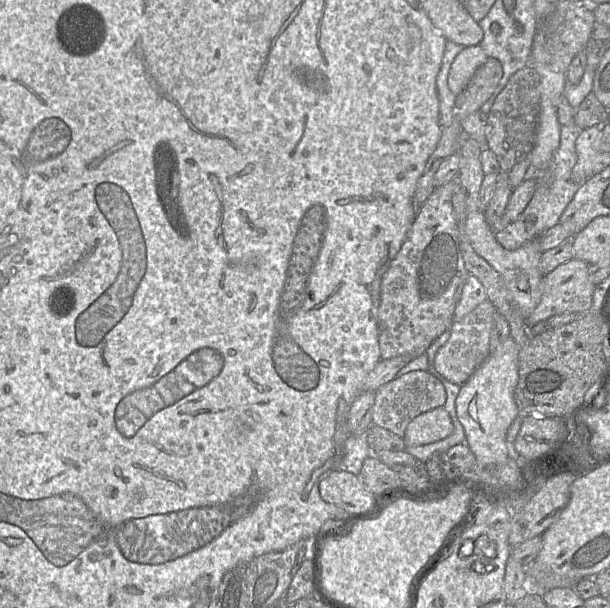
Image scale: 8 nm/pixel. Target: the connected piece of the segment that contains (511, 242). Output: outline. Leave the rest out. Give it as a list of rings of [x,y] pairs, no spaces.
[[[576,124],[562,125],[560,144],[553,153],[549,166],[537,180],[534,195],[523,213],[495,235],[496,241],[507,250],[515,250],[525,243],[539,240],[550,228],[559,223],[560,217],[582,184],[572,179],[572,170],[577,162],[576,140],[581,129]]]

